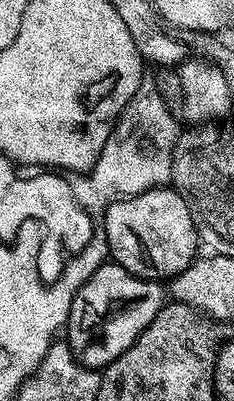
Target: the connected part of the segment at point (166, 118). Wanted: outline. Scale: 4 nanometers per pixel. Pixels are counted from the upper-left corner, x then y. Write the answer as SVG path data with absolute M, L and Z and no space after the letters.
M142 80L135 95L117 120L107 143L96 158L85 185L85 205L100 214L111 201L134 197L146 189L168 186L173 180L173 152L179 136L178 118L167 111L167 103L159 99L159 91L152 80Z

